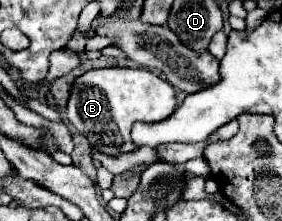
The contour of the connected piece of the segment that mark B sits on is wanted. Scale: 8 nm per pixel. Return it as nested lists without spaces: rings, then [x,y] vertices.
[[[93,69],[75,79],[67,103],[67,117],[73,127],[89,139],[93,149],[117,157],[139,149],[131,143],[133,123],[157,123],[169,119],[177,105],[173,85],[147,69]]]

